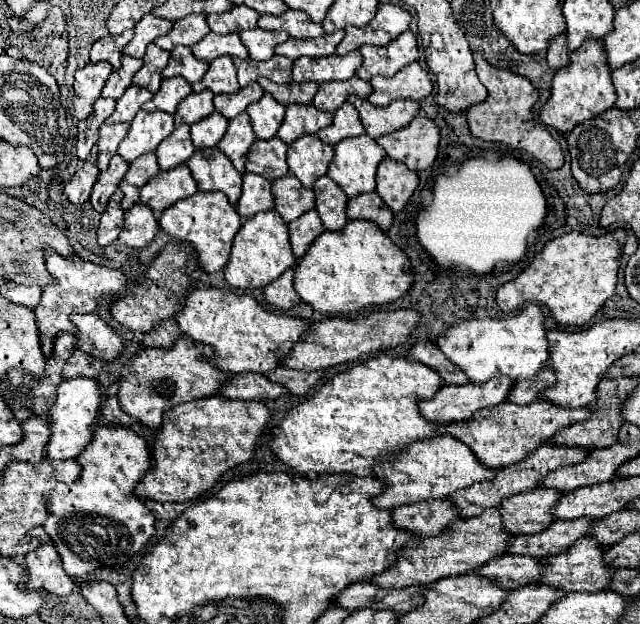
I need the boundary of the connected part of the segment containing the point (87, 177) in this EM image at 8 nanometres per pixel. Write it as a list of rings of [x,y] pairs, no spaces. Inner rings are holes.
[[[93,146],[91,156],[77,168],[75,176],[65,186],[65,194],[67,194],[69,202],[73,202],[73,204],[87,202],[97,176],[99,176],[99,170],[97,170],[97,146]]]

